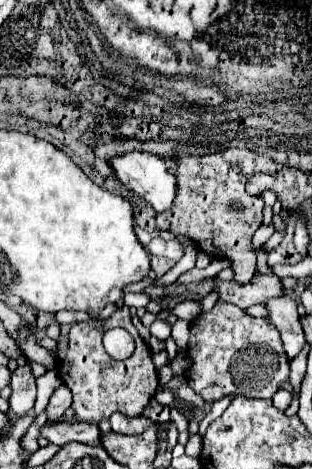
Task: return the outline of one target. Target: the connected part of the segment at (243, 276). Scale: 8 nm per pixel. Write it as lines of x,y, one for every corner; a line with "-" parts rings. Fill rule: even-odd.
231,147
231,149
223,149
211,155
185,155
185,153
177,153
173,157
173,167
169,167
169,171
177,177
177,201
173,201
173,209
159,213
155,217
157,227
159,229
169,229
173,235
185,235
189,239
193,239
197,243
197,247
205,253
213,253
213,255
223,255
229,257
234,271
233,281
235,283
247,283
251,275
255,275
257,271
257,263
255,263
255,249
253,249
253,233
259,229
259,225
263,223
261,211
263,211
263,199
261,197
251,197
245,191
245,183
251,175
263,171
263,173
275,173
277,165
271,157
267,155
259,155
251,149
239,149
239,147
-
231,201
239,201
243,205
241,211
233,211
229,207

